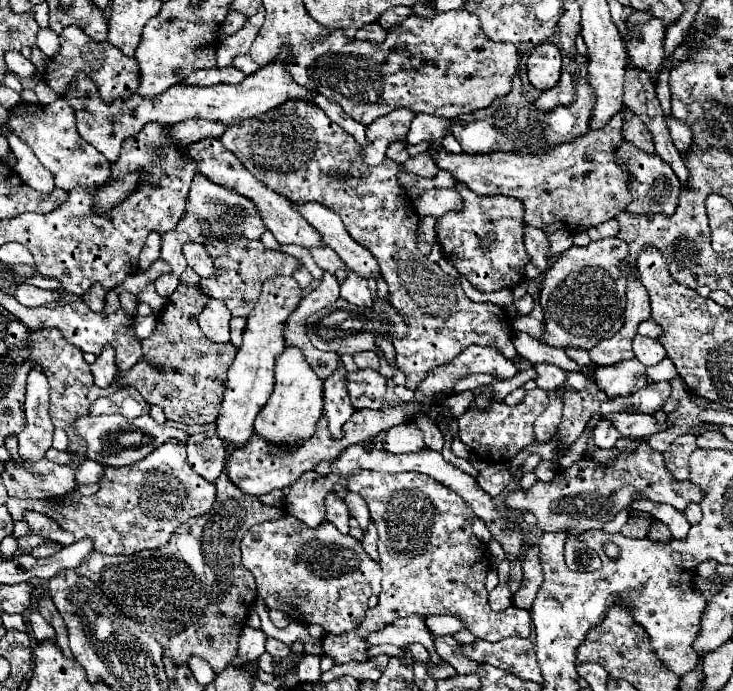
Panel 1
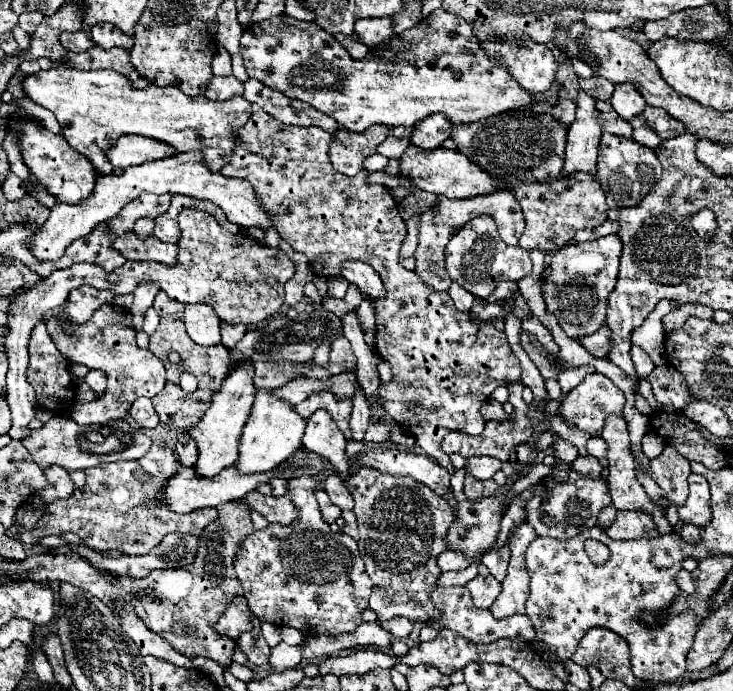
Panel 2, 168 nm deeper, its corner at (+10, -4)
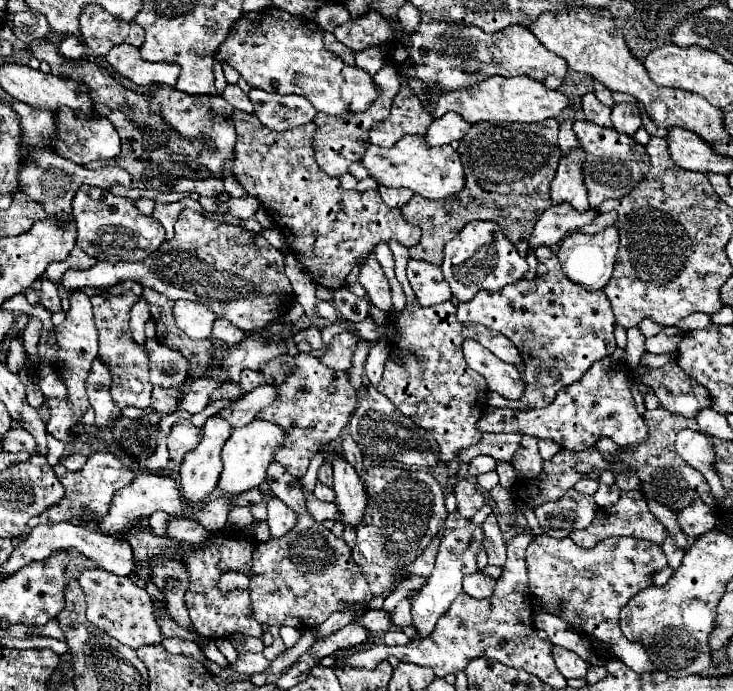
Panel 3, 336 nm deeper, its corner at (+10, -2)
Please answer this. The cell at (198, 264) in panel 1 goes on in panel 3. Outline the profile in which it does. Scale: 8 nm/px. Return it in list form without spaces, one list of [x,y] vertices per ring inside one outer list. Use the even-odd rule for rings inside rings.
[[[90,187],[80,189],[72,205],[78,231],[76,245],[98,261],[108,261],[114,265],[118,261],[142,261],[164,243],[164,227],[154,217],[140,213],[128,197],[116,197],[100,187]]]

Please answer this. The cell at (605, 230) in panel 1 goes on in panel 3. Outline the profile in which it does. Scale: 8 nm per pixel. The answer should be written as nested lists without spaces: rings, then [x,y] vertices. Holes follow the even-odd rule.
[[[616,211],[600,213],[600,215],[590,223],[590,225],[584,225],[580,231],[582,231],[582,233],[586,233],[586,235],[594,235],[594,233],[600,233],[602,229],[606,229],[606,227],[614,225],[614,223],[616,223],[616,219],[618,219]]]

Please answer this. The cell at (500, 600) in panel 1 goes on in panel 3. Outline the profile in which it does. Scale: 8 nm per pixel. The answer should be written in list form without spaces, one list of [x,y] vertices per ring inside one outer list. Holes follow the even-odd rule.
[[[480,571],[464,577],[464,593],[468,593],[474,599],[484,599],[484,597],[492,595],[494,585],[496,585],[496,579],[482,575]]]

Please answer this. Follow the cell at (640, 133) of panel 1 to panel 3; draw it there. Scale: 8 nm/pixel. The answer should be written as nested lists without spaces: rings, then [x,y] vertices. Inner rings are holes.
[[[586,93],[582,97],[582,111],[586,115],[586,121],[590,123],[596,123],[596,125],[602,125],[602,127],[612,127],[612,121],[610,121],[610,107],[602,105],[594,93]]]

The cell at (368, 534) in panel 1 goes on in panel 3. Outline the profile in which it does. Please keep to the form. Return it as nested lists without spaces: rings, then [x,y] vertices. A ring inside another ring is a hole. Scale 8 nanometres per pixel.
[[[304,489],[304,497],[306,497],[306,509],[314,515],[316,521],[324,521],[324,519],[340,519],[340,513],[336,513],[336,505],[334,503],[326,503],[326,501],[318,501],[312,493],[308,493]]]

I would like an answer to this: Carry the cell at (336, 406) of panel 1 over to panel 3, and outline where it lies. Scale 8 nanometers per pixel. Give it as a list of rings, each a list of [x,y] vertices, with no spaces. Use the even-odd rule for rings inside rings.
[[[332,453],[332,465],[334,465],[334,493],[336,493],[336,507],[340,511],[340,521],[344,527],[358,527],[360,517],[366,509],[366,491],[354,471],[354,467],[340,457],[338,453]]]

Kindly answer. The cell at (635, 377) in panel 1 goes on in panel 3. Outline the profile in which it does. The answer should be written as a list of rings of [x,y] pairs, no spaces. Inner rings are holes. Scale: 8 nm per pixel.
[[[604,357],[592,363],[592,367],[576,383],[560,389],[552,405],[528,411],[486,407],[484,415],[476,423],[476,429],[480,433],[522,433],[536,439],[552,439],[570,451],[584,451],[594,447],[602,437],[612,439],[618,447],[644,441],[644,437],[648,437],[648,429],[636,411],[628,375],[628,369],[620,369],[612,357]]]

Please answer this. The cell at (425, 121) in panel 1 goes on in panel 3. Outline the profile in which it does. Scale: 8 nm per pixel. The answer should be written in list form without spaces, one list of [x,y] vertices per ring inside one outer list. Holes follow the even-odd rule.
[[[446,113],[432,121],[426,133],[428,145],[446,145],[456,139],[462,139],[470,131],[470,123],[466,123],[458,113]]]

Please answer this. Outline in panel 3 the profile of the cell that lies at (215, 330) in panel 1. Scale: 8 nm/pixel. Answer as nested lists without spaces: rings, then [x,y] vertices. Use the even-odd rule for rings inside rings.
[[[176,301],[174,303],[174,321],[176,325],[192,339],[208,339],[212,335],[212,323],[216,315],[204,305],[196,305],[192,301]]]

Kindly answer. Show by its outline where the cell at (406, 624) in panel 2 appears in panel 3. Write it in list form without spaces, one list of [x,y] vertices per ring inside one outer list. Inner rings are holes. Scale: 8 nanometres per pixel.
[[[378,609],[378,611],[368,611],[368,613],[364,613],[360,619],[358,619],[358,623],[362,625],[362,627],[366,627],[368,631],[372,631],[372,633],[386,633],[386,631],[390,631],[394,625],[390,623],[390,619],[388,619],[388,613],[384,611],[384,609]]]

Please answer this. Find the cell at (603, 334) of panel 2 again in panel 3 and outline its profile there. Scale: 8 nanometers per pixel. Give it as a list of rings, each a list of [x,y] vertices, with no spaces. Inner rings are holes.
[[[540,245],[532,249],[536,259],[548,267],[544,277],[532,281],[520,279],[498,291],[480,291],[468,303],[458,305],[458,321],[480,323],[508,337],[524,363],[526,391],[518,399],[518,407],[538,409],[550,405],[556,393],[582,377],[582,373],[600,357],[612,355],[614,341],[614,315],[610,301],[602,289],[588,291],[572,283],[552,251],[552,247]]]

